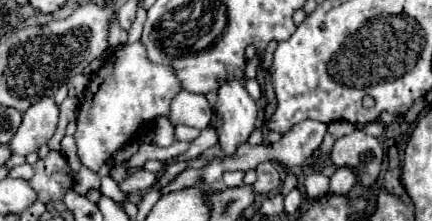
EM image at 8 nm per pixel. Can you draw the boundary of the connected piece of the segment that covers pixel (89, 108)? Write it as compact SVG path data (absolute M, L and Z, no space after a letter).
M141 41L115 49L111 53L109 61L91 77L91 81L85 89L81 107L79 107L75 141L77 141L77 155L79 155L81 163L85 167L89 167L91 171L99 171L99 167L111 157L113 151L117 151L121 145L125 145L129 141L139 139L145 123L153 123L159 115L167 117L169 103L179 91L181 91L181 85L177 83L177 75L173 75L173 71L169 71L169 67L149 63L149 59L145 55L145 47Z

